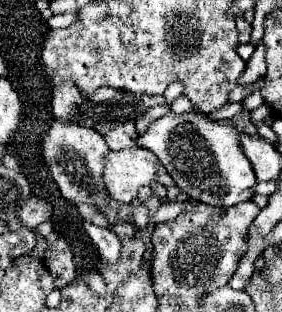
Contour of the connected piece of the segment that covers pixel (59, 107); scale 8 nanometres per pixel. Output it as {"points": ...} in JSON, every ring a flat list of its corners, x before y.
{"points":[[59,82,53,86,53,114,57,120,69,122,69,116,75,112,75,106,81,102,81,94,79,88,75,84,65,84]]}

